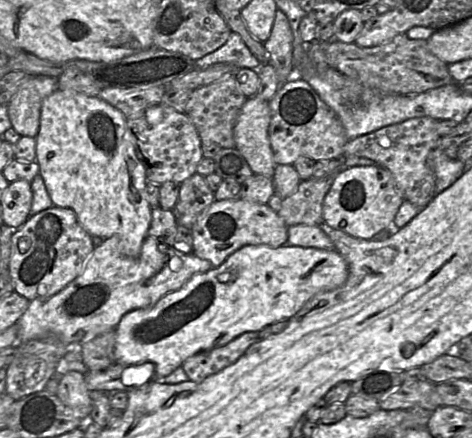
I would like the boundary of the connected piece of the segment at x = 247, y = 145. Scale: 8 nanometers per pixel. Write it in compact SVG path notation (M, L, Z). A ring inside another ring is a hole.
M249 98L240 110L234 127L235 148L247 160L254 174L273 178L276 163L268 129L271 120L269 101Z

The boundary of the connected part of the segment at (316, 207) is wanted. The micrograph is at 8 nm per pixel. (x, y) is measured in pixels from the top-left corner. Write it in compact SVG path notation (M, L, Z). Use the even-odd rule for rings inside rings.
M337 169L324 177L302 181L293 194L283 199L278 215L288 227L298 224L322 225L323 202L340 171Z

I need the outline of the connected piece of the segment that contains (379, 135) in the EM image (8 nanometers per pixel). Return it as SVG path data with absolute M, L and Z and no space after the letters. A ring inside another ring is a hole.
M430 117L413 118L348 140L343 157L365 157L384 167L393 175L404 200L423 209L436 196L435 174L428 165L428 156L438 148L440 138L438 120Z

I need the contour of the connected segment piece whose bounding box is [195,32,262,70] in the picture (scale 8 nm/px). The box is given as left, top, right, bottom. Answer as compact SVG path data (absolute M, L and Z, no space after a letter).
M231 32L227 42L216 51L195 61L195 69L206 69L213 64L226 63L236 68L258 70L261 62L250 51L241 36Z

